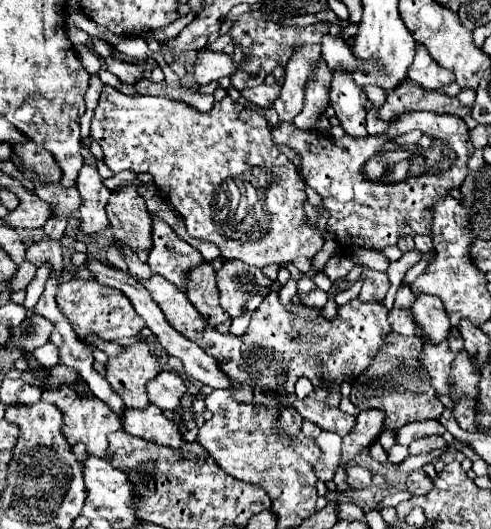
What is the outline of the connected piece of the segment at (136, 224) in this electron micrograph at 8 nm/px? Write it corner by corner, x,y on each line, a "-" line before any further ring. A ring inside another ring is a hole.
136,185
112,193
110,203
106,203
106,215
114,237
130,245
138,259
146,263
152,249
152,215
136,193

